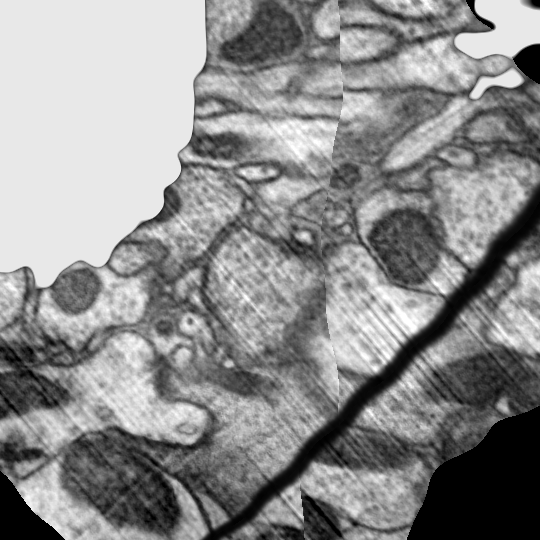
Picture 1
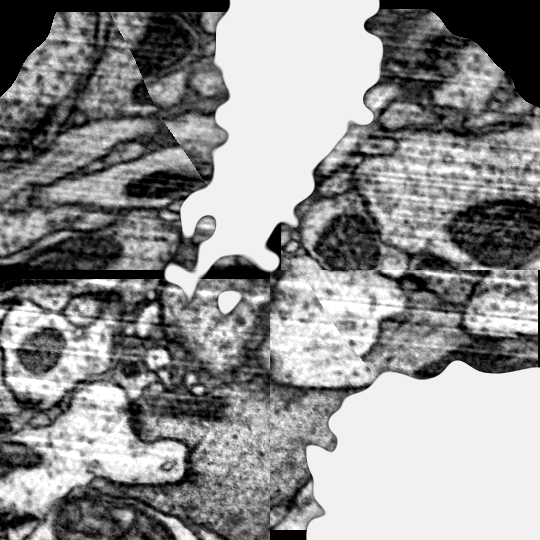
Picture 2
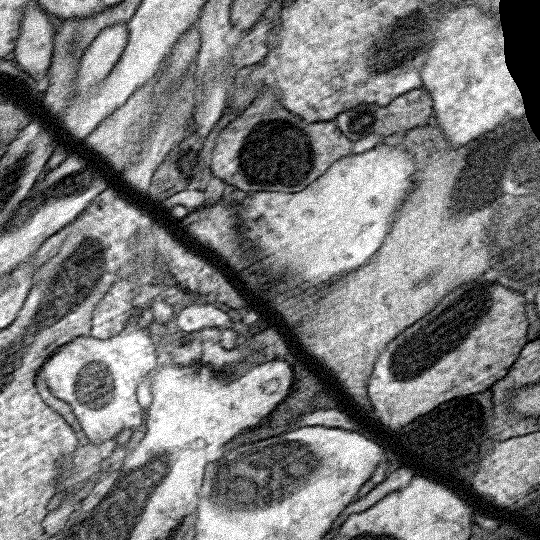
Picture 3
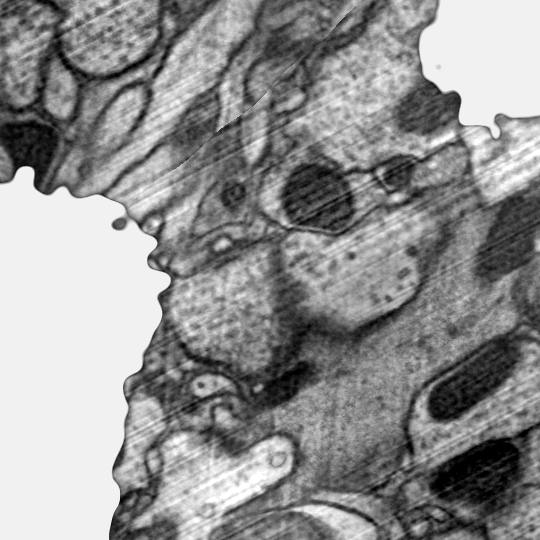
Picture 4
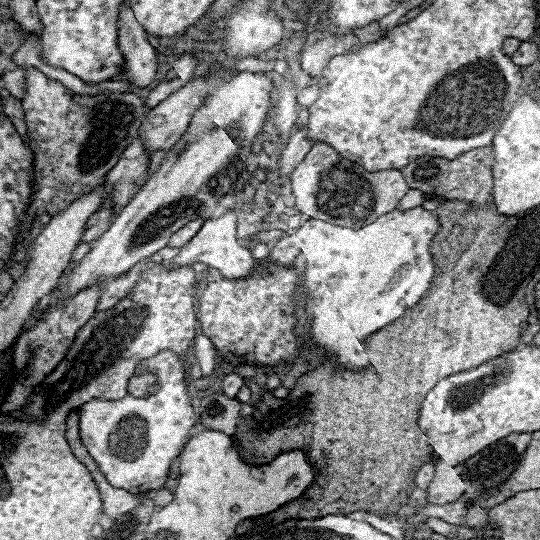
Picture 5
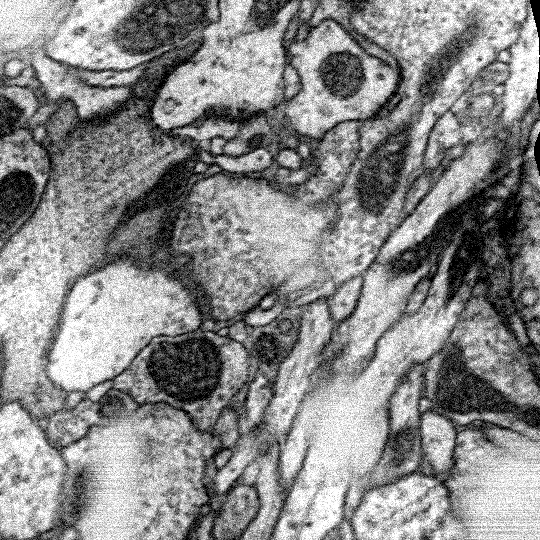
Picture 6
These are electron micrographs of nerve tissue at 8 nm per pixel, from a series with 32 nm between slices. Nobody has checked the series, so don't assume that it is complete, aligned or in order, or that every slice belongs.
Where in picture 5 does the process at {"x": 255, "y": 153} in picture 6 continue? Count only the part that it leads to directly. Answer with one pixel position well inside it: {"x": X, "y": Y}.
{"x": 232, "y": 383}

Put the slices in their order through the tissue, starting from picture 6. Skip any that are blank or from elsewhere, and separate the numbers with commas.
6, 3, 4, 1, 2, 5

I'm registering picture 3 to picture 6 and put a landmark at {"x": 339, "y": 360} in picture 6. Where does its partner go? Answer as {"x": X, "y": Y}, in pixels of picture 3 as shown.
{"x": 118, "y": 143}

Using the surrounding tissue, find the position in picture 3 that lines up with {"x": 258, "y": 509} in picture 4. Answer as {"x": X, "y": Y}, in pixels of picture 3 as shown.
{"x": 251, "y": 440}

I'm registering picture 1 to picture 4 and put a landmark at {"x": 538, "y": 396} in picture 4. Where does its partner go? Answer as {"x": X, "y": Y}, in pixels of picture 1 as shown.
{"x": 394, "y": 510}

